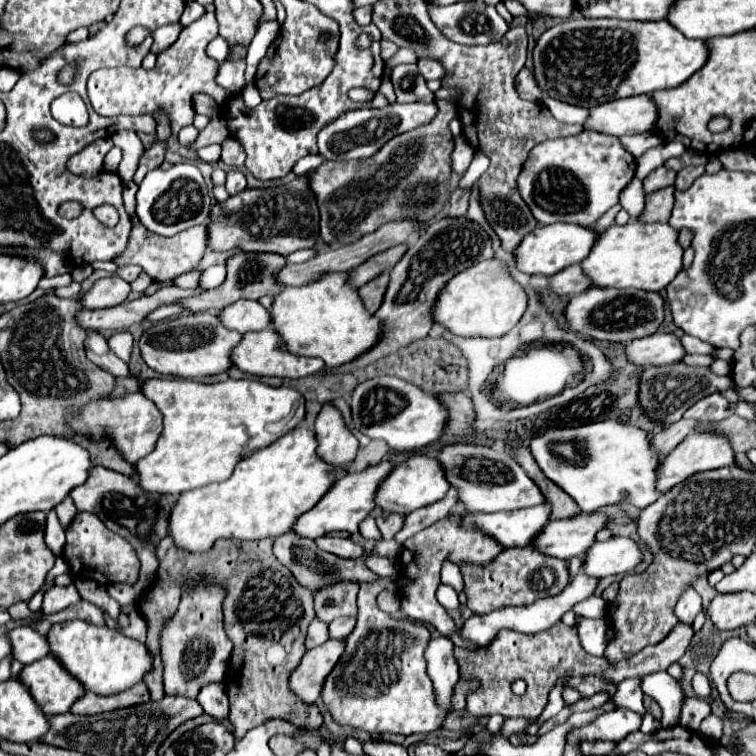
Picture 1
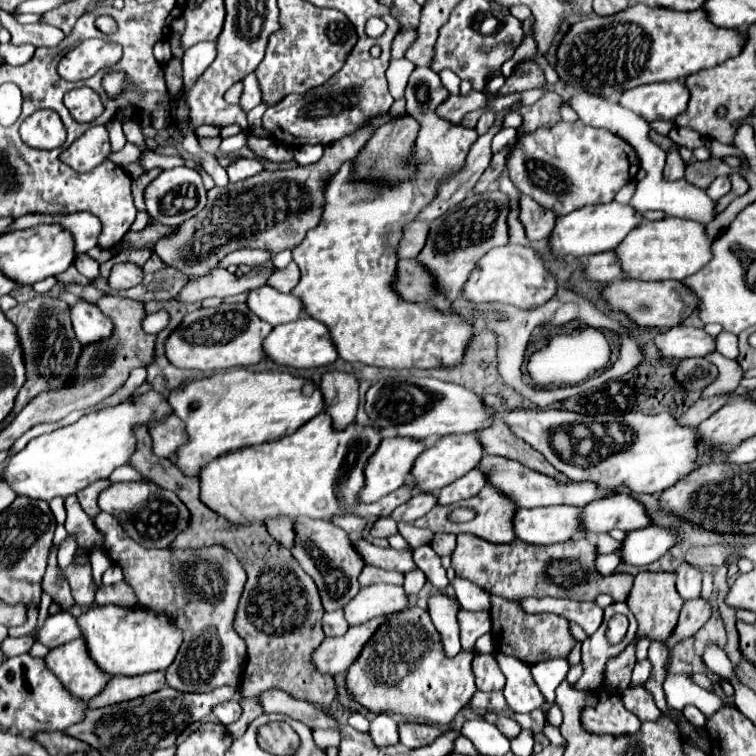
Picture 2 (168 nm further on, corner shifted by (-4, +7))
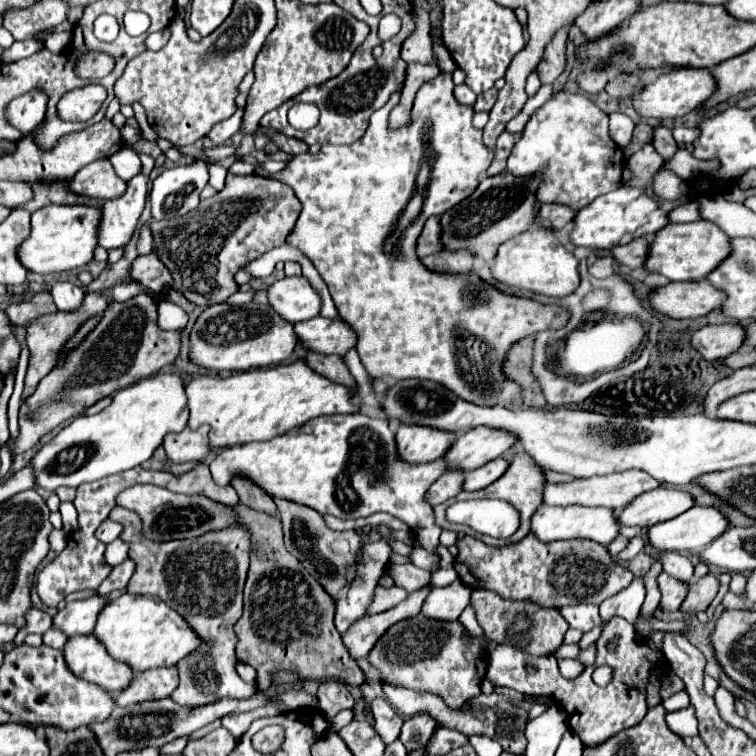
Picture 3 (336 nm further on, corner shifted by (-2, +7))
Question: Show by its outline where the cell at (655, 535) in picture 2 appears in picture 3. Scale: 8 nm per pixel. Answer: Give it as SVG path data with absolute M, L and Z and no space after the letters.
M694 505L682 515L652 525L648 539L656 551L700 551L730 527L730 521L712 505Z

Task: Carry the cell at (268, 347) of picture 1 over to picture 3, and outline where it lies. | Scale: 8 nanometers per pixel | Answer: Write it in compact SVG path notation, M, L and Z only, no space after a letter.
M314 317L308 321L300 321L294 325L298 339L306 349L324 355L346 355L350 349L356 347L356 333L354 329L344 323L342 319L326 319Z

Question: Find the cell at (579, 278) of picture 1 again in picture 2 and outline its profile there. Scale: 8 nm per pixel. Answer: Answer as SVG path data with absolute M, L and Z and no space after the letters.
M612 251L606 253L596 253L588 257L588 263L584 265L584 277L588 281L598 281L598 283L608 283L618 279L620 273L620 263Z

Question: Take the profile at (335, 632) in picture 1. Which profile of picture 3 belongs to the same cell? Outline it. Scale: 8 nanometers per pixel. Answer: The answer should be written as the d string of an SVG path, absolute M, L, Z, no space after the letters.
M378 585L376 589L376 595L374 595L374 601L368 609L368 615L374 615L374 613L382 613L382 611L388 611L392 607L396 607L400 601L404 601L408 597L408 593L402 589L402 587L382 587Z

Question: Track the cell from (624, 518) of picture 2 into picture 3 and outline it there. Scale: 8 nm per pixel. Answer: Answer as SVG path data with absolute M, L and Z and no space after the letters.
M660 487L636 497L628 507L618 513L618 519L628 527L652 527L656 523L678 517L694 505L694 497L680 489Z

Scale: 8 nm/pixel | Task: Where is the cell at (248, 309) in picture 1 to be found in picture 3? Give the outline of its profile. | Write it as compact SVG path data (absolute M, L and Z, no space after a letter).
M282 277L268 287L268 299L272 309L286 321L298 323L312 319L320 313L322 299L310 281L300 277Z

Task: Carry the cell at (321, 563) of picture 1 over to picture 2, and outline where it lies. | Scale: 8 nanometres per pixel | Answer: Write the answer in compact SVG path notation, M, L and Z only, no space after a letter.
M272 519L266 523L266 529L282 547L292 549L292 539L296 539L292 535L292 519Z

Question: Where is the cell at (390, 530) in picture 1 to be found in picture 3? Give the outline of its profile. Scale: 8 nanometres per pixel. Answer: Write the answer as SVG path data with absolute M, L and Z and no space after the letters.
M448 469L430 489L428 489L428 503L438 505L444 503L458 493L462 493L462 483L464 483L464 471L462 469Z

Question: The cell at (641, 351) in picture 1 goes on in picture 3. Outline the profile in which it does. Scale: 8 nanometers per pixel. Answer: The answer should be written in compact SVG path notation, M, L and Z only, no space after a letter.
M738 323L706 325L692 335L692 347L698 349L706 361L716 361L740 351L744 339L746 329Z

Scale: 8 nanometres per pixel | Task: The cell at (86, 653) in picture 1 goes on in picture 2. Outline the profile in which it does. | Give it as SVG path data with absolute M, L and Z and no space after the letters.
M94 605L80 613L78 627L94 663L112 677L164 671L174 661L182 643L182 633L178 627L174 627L164 615L154 615L140 607L126 611L120 605Z

